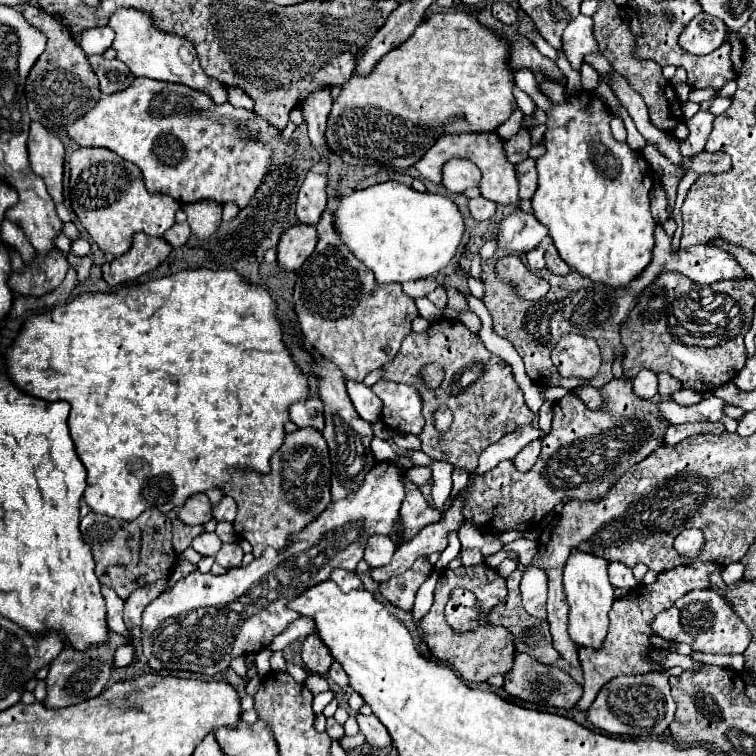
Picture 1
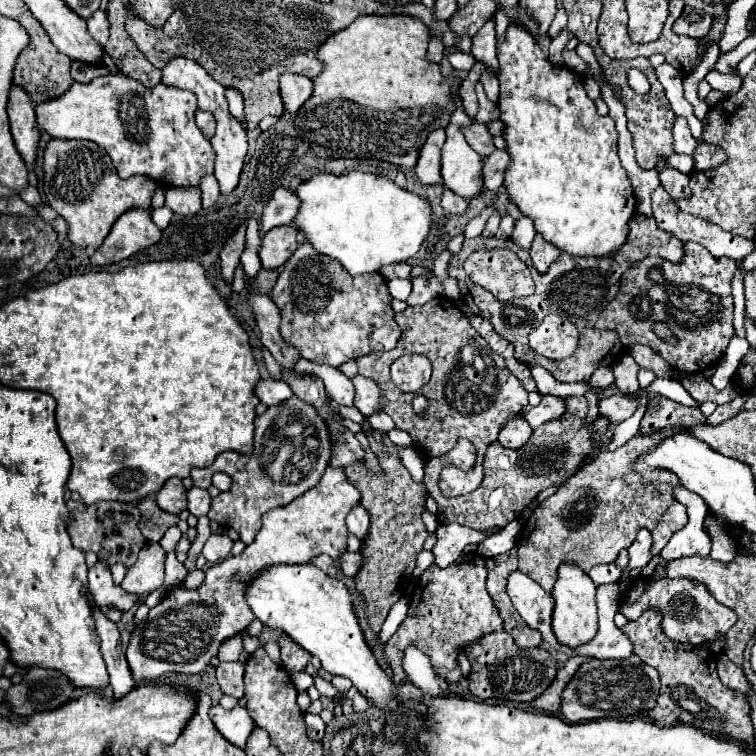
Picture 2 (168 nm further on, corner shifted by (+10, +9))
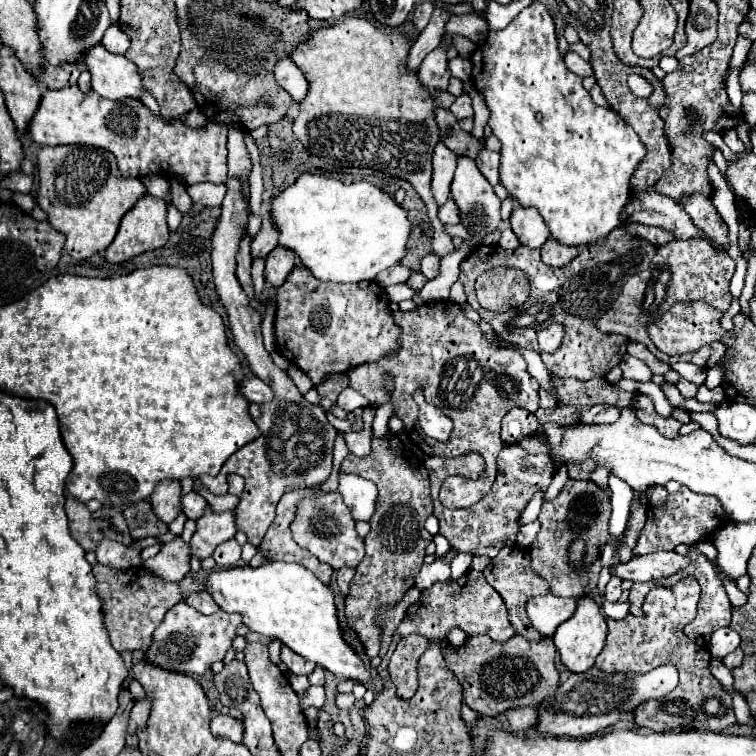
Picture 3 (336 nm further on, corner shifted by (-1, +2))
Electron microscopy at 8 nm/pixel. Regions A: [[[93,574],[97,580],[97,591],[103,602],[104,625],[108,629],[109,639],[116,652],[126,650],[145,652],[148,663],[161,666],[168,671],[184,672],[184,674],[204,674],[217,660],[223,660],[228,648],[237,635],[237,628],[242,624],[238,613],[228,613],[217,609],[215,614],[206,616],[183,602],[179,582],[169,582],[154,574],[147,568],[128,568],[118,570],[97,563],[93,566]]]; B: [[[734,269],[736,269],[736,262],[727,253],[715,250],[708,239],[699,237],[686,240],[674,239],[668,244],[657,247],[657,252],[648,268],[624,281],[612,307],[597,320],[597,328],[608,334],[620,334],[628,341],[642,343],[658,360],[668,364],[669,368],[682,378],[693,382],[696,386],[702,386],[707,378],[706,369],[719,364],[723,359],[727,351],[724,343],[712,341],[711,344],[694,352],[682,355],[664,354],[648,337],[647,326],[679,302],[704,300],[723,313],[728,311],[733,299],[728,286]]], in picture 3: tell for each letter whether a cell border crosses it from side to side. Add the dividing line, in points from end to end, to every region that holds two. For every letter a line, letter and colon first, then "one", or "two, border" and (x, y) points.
A: two, border (182, 601), (178, 602), (163, 616), (152, 633), (151, 644), (145, 653)
B: two, border (668, 364), (687, 360), (705, 369)

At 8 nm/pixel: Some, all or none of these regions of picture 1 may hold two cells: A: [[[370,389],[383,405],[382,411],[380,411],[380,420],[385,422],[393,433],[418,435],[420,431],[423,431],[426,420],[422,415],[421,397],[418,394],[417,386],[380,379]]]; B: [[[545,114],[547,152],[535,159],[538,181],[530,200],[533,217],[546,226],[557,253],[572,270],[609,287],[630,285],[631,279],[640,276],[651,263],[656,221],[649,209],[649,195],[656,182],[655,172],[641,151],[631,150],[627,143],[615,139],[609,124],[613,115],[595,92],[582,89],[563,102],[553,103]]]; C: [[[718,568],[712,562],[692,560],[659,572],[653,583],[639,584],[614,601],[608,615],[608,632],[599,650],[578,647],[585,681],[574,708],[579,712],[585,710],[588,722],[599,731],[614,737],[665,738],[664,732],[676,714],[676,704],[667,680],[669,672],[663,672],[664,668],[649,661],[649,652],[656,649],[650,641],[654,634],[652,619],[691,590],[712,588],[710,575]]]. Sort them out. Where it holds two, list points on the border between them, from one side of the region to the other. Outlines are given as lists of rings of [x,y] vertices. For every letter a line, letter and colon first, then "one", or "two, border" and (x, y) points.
A: one
B: one
C: two, border (662, 671), (646, 670), (643, 673), (619, 674), (612, 677), (598, 690), (586, 710)

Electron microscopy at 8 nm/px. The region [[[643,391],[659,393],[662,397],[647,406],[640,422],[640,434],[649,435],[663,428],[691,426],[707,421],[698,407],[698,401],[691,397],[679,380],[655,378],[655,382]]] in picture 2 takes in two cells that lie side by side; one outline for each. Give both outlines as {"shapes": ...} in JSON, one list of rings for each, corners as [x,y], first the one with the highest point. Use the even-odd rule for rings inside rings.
{"shapes":[[[[655,378],[655,382],[647,387],[647,389],[643,389],[643,391],[645,391],[645,393],[659,393],[659,395],[671,399],[671,401],[681,403],[681,405],[698,407],[698,401],[693,399],[680,381],[676,379]]],[[[663,396],[650,402],[646,410],[640,422],[640,434],[643,435],[658,432],[663,428],[691,426],[707,421],[699,407],[681,405]]]]}

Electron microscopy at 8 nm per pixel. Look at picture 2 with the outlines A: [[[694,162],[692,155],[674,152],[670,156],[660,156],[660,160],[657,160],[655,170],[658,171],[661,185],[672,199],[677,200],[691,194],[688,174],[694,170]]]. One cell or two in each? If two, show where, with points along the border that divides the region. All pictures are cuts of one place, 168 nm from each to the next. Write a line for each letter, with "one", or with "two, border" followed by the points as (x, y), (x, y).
A: two, border (668, 156), (666, 160), (672, 166), (687, 174)

